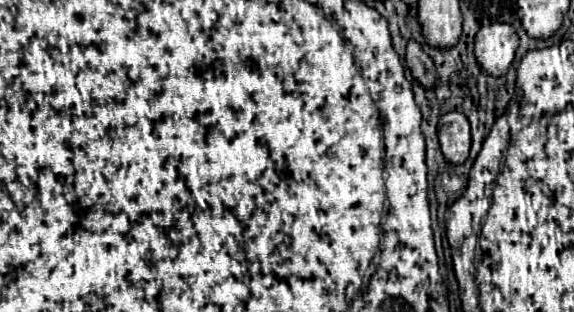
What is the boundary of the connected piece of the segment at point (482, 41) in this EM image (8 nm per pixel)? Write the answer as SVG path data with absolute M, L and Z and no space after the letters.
M493 23L481 27L475 35L475 59L485 69L485 73L493 77L507 73L517 47L519 37L515 29L507 23Z

